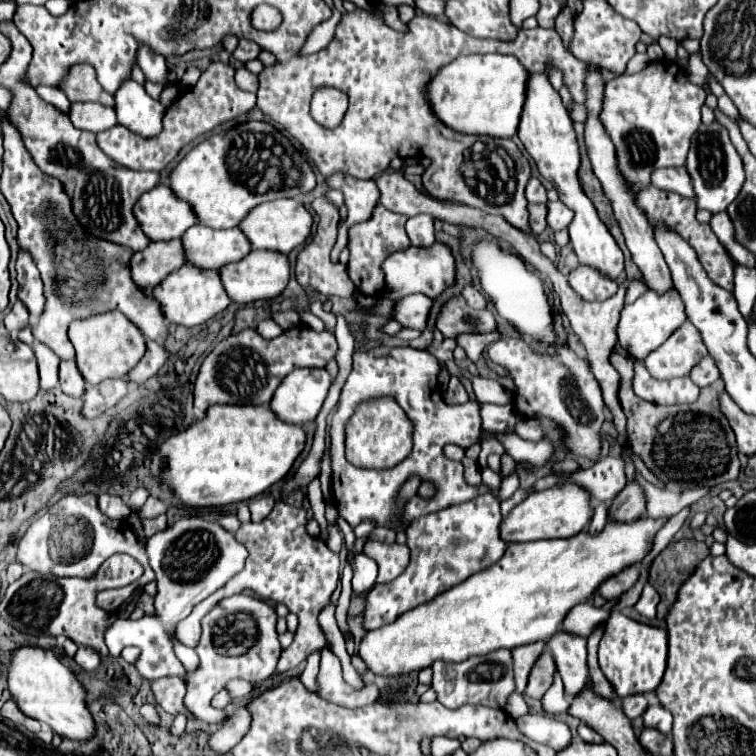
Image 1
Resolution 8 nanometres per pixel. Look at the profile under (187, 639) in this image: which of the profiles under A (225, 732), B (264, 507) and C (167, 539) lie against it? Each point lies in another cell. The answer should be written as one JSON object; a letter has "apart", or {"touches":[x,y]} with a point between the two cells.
{"A":"apart","B":{"touches":[267,514]},"C":{"touches":[222,585]}}

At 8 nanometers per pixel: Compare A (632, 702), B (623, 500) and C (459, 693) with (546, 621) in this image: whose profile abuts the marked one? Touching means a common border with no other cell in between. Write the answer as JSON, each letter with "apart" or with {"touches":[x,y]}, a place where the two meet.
{"A":"apart","B":{"touches":[621,522]},"C":{"touches":[470,657]}}

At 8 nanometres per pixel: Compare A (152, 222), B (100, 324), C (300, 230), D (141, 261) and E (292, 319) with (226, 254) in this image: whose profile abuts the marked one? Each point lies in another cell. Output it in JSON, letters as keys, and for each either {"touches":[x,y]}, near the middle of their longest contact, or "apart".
{"A":{"touches":[188,229]},"B":"apart","C":{"touches":[246,237]},"D":{"touches":[184,250]},"E":"apart"}

